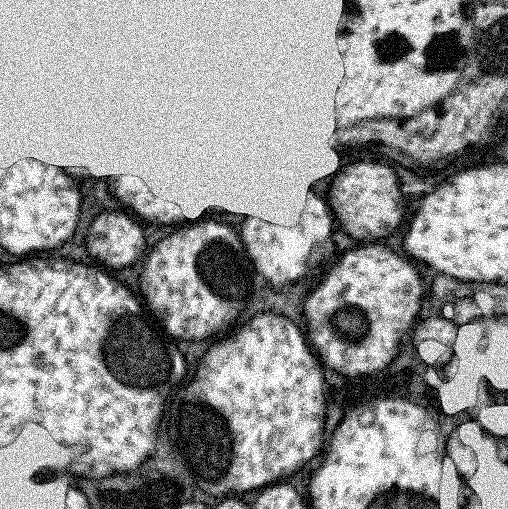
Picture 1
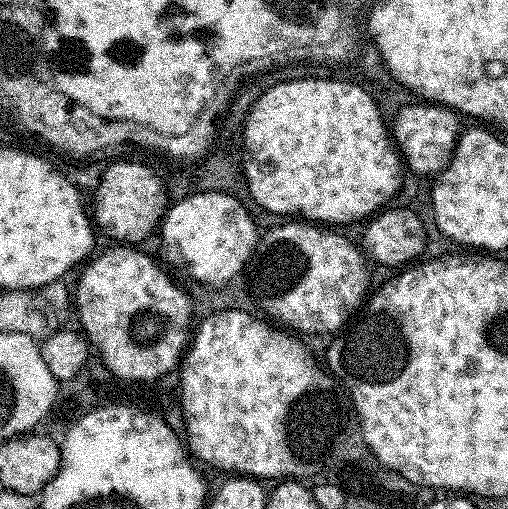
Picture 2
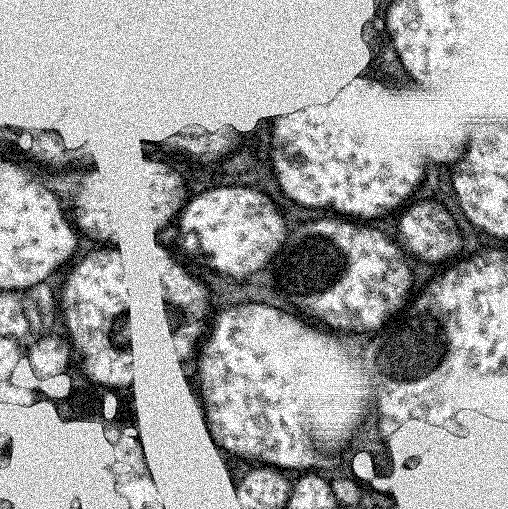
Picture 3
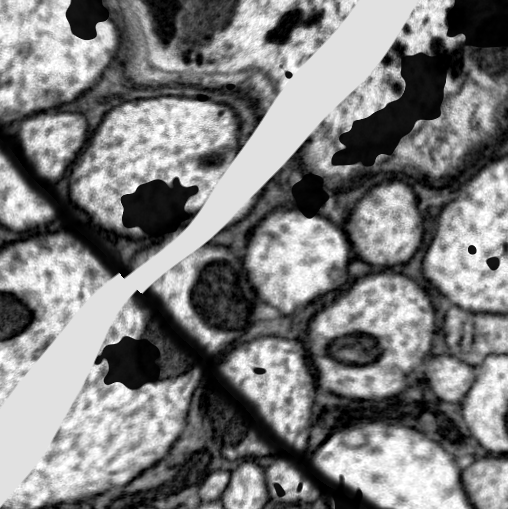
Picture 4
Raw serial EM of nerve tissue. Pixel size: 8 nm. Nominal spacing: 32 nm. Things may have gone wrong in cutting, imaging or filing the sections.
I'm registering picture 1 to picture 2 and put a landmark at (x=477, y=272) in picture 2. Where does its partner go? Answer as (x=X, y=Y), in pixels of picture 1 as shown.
(x=35, y=275)

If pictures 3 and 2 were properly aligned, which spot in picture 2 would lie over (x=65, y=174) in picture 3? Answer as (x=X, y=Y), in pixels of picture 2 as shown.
(x=87, y=166)

